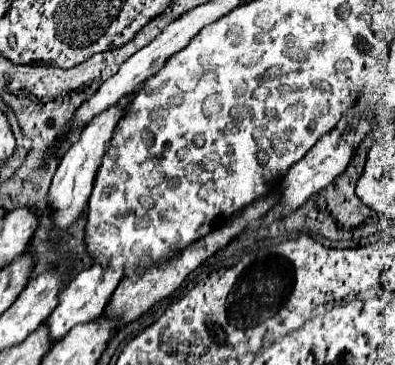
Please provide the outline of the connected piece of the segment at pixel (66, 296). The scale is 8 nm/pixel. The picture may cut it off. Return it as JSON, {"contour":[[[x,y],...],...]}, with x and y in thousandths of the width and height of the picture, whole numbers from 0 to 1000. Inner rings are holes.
{"contour":[[[235,723],[230,734],[200,745],[200,751],[149,800],[149,811],[144,811],[144,816],[149,816],[149,833],[144,833],[144,844],[124,860],[124,871],[114,877],[114,893],[119,893],[119,904],[124,904],[124,932],[129,932],[129,942],[144,937],[144,932],[154,932],[185,893],[246,877],[246,871],[261,860],[261,844],[266,844],[266,833],[276,827],[286,795],[296,789],[296,778],[301,778],[306,762],[311,762],[311,751],[306,751],[301,740],[296,740],[296,745],[266,740],[256,723]]]}

